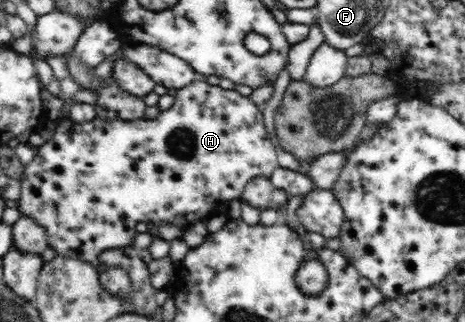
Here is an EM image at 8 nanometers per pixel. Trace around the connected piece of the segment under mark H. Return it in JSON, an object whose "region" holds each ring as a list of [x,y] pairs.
{"region":[[[198,77],[194,82],[177,89],[174,97],[174,103],[168,110],[161,111],[155,120],[130,120],[121,119],[109,120],[98,119],[91,122],[78,123],[70,118],[64,118],[57,123],[54,129],[53,137],[46,141],[39,149],[35,150],[35,155],[28,164],[24,166],[23,177],[21,181],[21,193],[17,198],[17,209],[21,216],[27,216],[35,220],[38,224],[45,228],[47,236],[47,246],[54,248],[56,254],[61,254],[66,258],[74,260],[84,260],[91,264],[98,259],[101,252],[110,250],[110,248],[120,248],[133,244],[134,237],[138,234],[135,225],[138,222],[146,222],[149,225],[158,225],[160,222],[164,224],[172,224],[182,231],[182,234],[190,227],[195,227],[196,222],[205,222],[213,216],[218,208],[220,201],[239,200],[243,193],[244,187],[256,176],[265,176],[270,178],[272,171],[279,167],[277,152],[274,145],[271,144],[266,126],[264,125],[264,116],[258,107],[248,96],[240,95],[235,89],[222,89],[219,85],[210,85],[206,81]]]}

